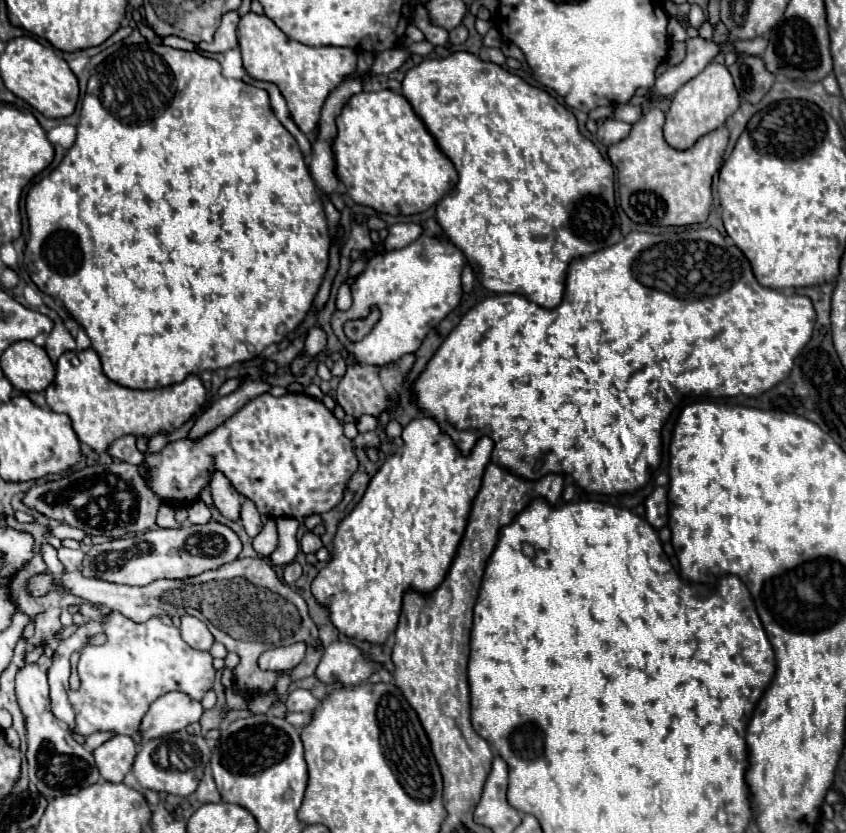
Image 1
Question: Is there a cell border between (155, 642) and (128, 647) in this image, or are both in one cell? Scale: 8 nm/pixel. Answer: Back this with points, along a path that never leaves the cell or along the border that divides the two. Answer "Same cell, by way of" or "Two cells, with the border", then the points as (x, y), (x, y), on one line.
Same cell, by way of (152, 647)

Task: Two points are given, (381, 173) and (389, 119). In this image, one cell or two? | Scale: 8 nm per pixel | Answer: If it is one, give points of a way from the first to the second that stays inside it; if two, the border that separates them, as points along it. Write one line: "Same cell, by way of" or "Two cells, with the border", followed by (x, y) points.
Same cell, by way of (378, 172), (375, 153), (368, 129)

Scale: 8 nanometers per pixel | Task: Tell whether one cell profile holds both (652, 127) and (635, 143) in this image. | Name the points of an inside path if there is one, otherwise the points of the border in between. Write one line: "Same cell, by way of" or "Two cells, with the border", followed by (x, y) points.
Same cell, by way of (638, 129)

